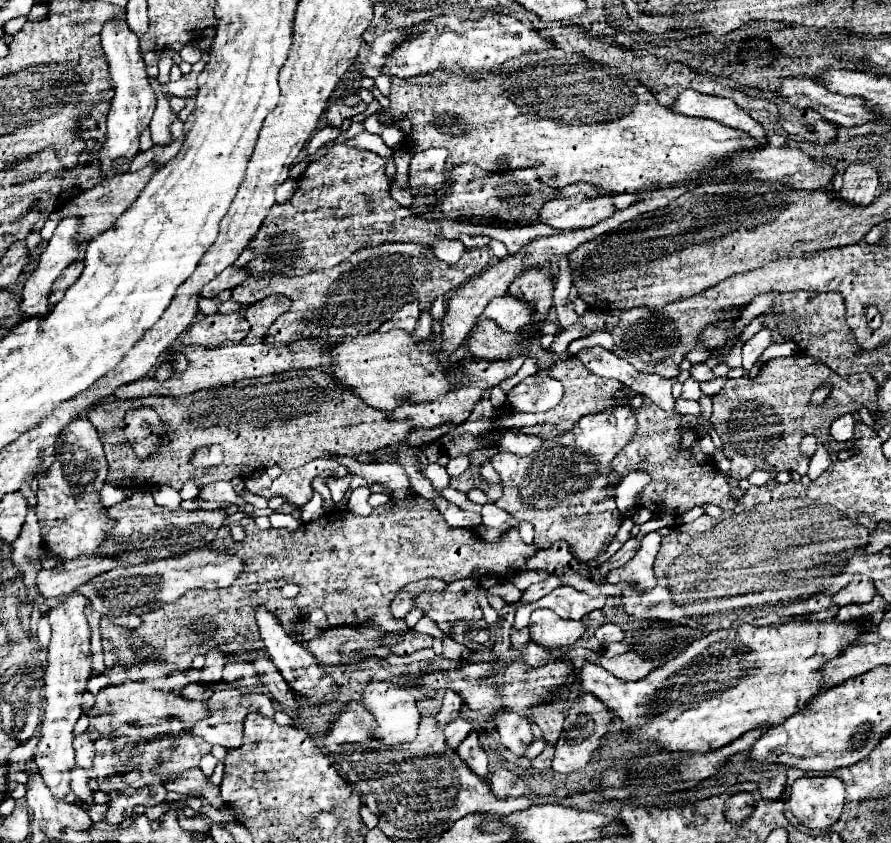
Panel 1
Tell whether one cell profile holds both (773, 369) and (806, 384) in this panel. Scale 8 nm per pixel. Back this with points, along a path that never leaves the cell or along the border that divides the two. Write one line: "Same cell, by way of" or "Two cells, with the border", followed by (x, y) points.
Same cell, by way of (778, 378)

